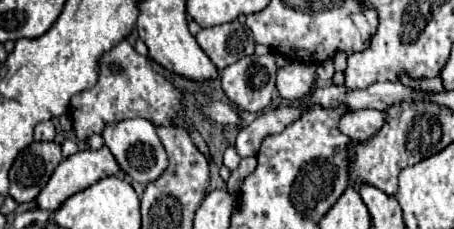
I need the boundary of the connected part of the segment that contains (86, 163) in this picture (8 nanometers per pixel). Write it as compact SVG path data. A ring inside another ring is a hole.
M106 146L100 148L100 150L82 150L82 152L76 152L74 156L62 160L60 166L54 170L52 178L48 180L48 184L42 188L42 192L36 198L36 208L48 210L48 212L56 212L76 192L80 192L80 190L96 184L98 180L102 180L102 178L106 178L110 174L118 174L118 172L120 172L120 166L118 166L118 162L114 160L112 152Z

